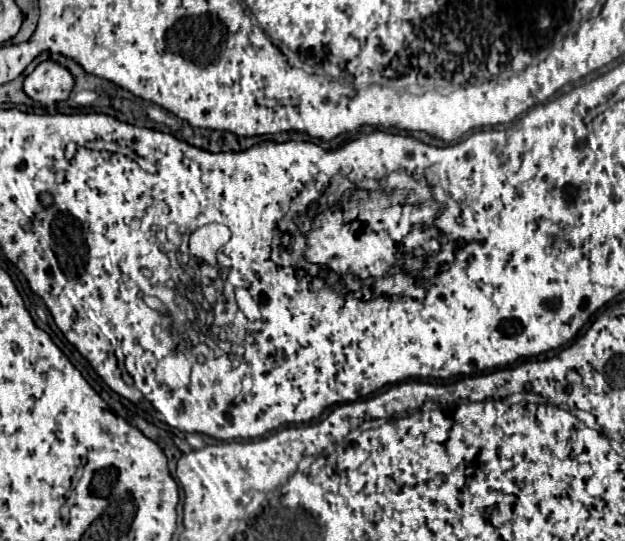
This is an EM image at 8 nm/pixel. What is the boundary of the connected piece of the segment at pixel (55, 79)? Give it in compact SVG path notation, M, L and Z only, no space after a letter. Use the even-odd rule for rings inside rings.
M42 61L24 79L24 93L44 107L66 101L72 93L72 87L74 79L70 71L54 61Z

